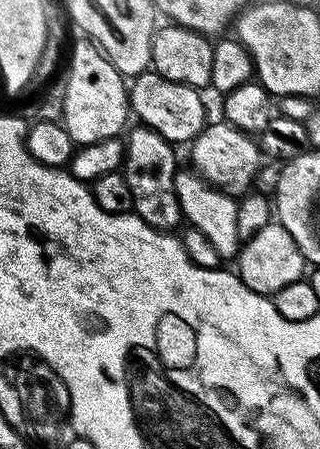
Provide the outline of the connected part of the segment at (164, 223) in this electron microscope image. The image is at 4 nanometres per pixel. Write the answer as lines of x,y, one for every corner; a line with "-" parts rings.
136,125
132,132
127,132
132,142
132,156
127,156
122,167
126,185
130,185
134,214
146,225
156,231
175,232
176,226
185,222
182,195
176,192
176,155
173,144
167,143
154,129

